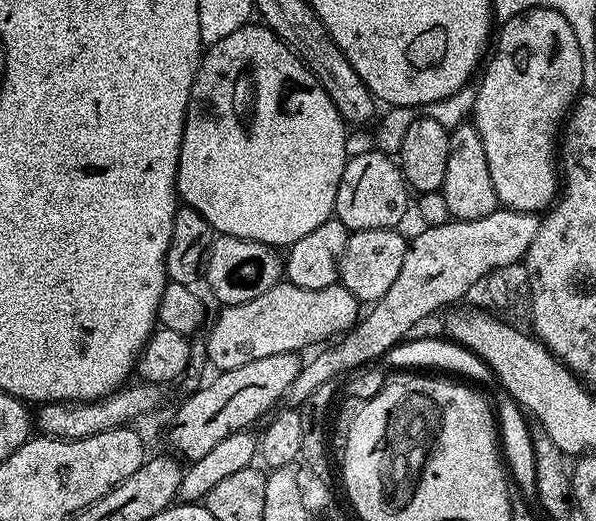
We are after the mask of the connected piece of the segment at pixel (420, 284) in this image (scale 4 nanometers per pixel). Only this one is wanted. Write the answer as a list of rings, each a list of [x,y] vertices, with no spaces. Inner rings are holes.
[[[499,208],[488,216],[467,222],[451,220],[439,226],[422,228],[415,238],[409,239],[404,264],[392,288],[388,288],[388,292],[369,307],[370,315],[367,318],[365,315],[343,337],[346,339],[303,365],[292,387],[293,397],[306,399],[325,382],[333,382],[340,379],[341,374],[346,376],[353,370],[368,367],[369,362],[386,356],[393,346],[402,342],[417,322],[424,321],[437,310],[445,311],[461,303],[458,301],[465,299],[473,285],[486,273],[505,271],[506,266],[514,266],[517,262],[519,265],[525,259],[532,240],[536,240],[539,225],[538,214]]]

